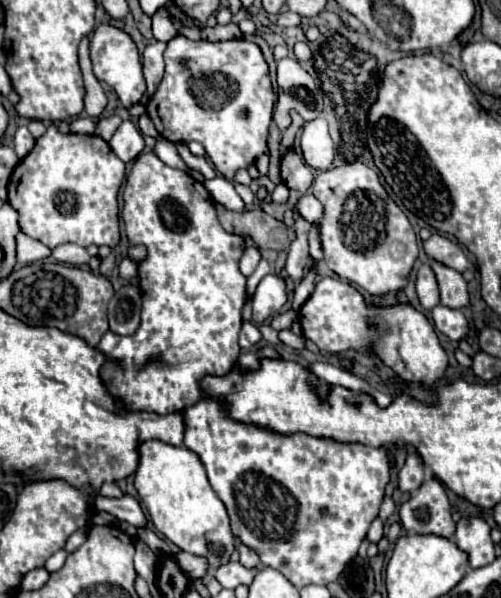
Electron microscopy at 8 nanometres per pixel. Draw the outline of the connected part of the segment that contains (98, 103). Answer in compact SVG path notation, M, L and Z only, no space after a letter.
M84 36L82 42L80 42L80 50L78 50L78 56L80 56L80 68L82 68L82 74L84 74L84 84L86 84L86 98L84 98L84 104L86 104L86 112L90 118L98 118L106 104L108 104L108 98L100 86L100 82L96 80L94 72L92 72L92 62L90 62L90 54L88 54L88 46L90 46L90 40Z

